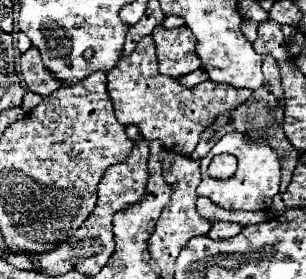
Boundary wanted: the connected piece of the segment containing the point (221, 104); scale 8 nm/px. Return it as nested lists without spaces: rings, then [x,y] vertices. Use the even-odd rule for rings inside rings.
[[[143,37],[131,55],[123,55],[121,61],[107,73],[107,91],[115,107],[119,123],[135,123],[147,141],[159,139],[165,147],[177,149],[179,153],[193,153],[201,133],[215,121],[215,117],[239,107],[249,99],[249,89],[237,89],[233,85],[221,85],[203,81],[193,89],[181,87],[177,79],[163,77],[157,69],[153,37]],[[143,67],[143,69],[133,69]]]

